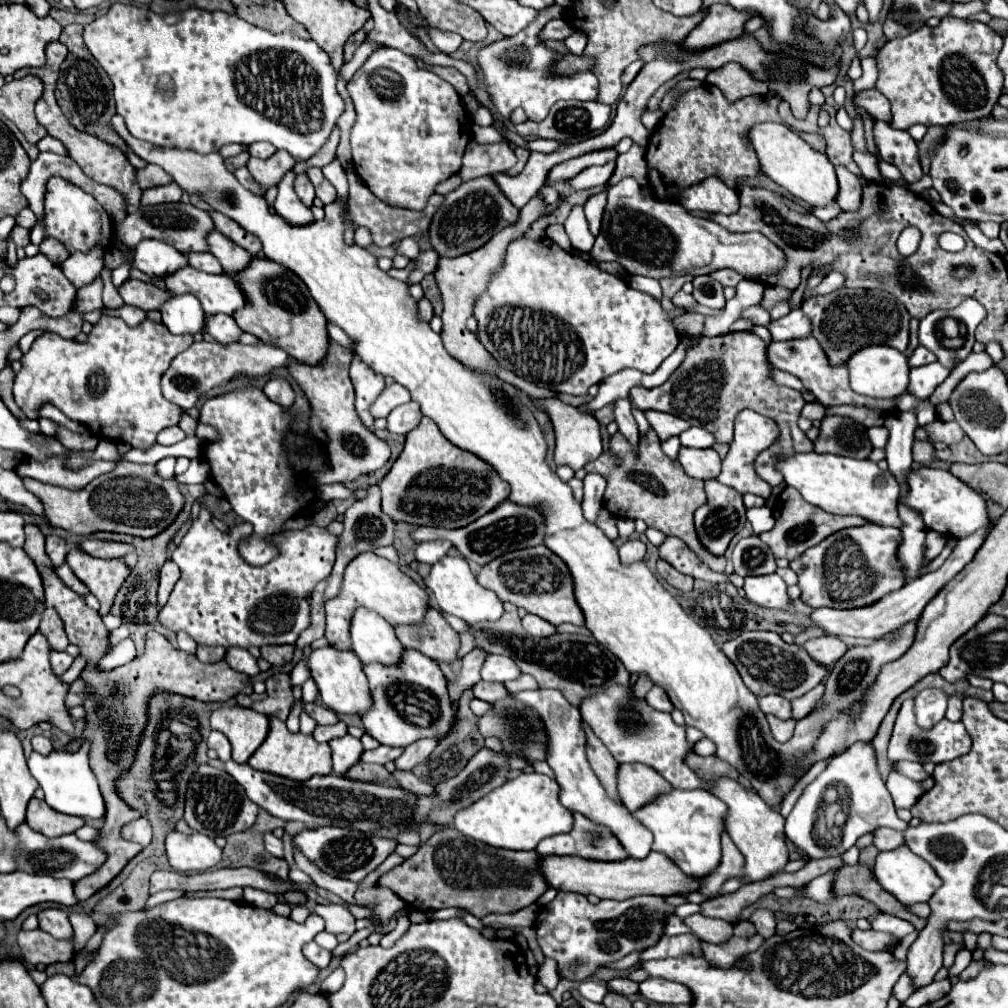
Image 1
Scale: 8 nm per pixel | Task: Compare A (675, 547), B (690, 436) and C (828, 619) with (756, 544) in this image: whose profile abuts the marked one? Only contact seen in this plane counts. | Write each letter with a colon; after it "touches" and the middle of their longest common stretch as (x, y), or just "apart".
A: touches (739, 575)
B: apart
C: apart

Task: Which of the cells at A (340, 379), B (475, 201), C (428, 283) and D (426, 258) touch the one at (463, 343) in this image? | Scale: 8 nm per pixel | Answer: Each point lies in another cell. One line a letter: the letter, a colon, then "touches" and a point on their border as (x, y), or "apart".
A: apart
B: touches (484, 245)
C: touches (440, 293)
D: touches (436, 265)

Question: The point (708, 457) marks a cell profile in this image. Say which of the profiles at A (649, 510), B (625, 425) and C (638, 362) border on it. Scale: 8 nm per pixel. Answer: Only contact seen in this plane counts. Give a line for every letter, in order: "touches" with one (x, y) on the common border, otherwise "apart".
A: touches (687, 473)
B: apart
C: apart

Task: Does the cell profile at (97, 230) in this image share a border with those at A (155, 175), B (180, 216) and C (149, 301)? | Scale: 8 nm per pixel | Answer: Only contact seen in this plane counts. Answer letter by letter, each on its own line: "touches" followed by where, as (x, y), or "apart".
A: apart
B: touches (115, 232)
C: apart

